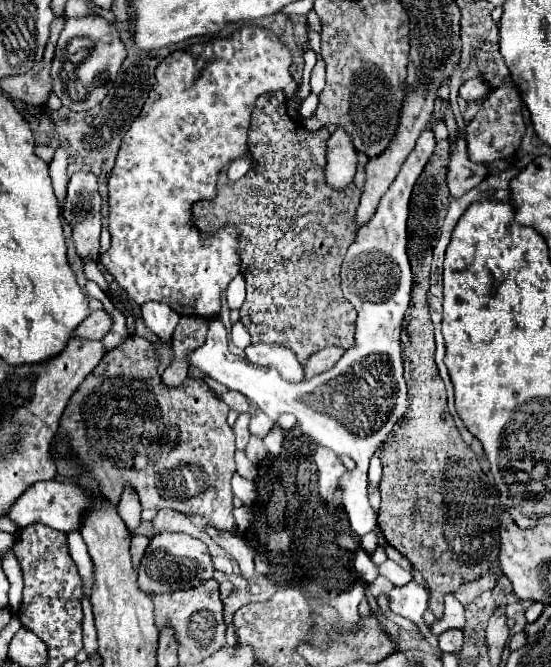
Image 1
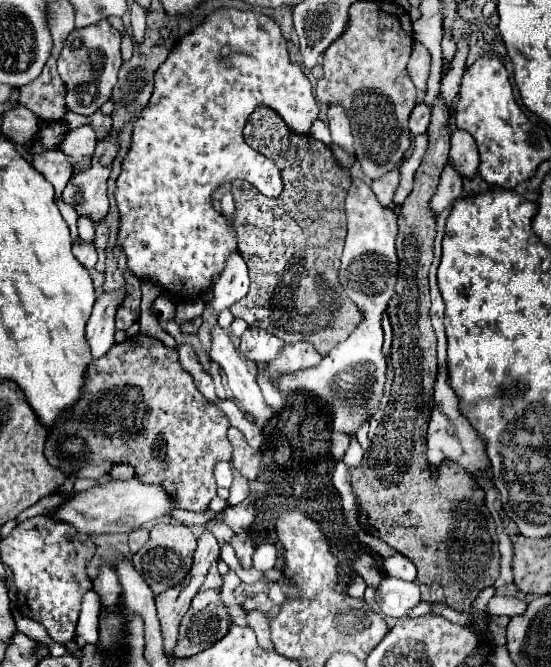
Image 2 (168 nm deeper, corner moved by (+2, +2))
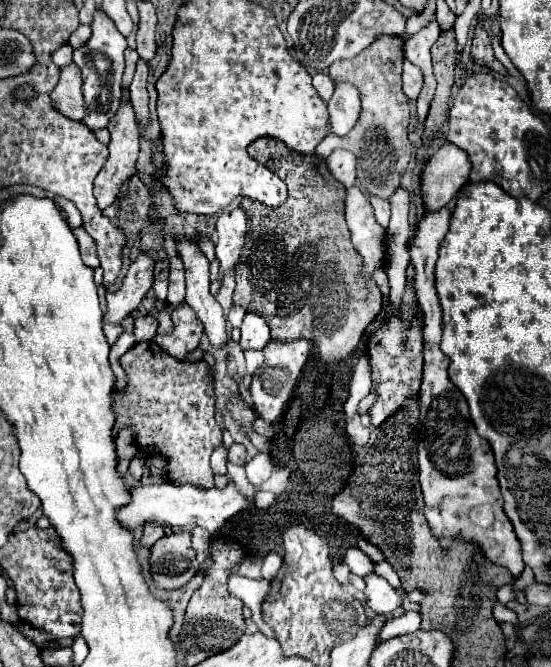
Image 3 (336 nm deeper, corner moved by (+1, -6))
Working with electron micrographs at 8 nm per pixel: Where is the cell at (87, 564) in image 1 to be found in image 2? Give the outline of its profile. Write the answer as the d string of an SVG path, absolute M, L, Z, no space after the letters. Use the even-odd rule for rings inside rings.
M89 588L81 602L81 618L77 624L75 642L79 646L97 644L97 638L99 638L97 628L99 628L99 596L95 588Z

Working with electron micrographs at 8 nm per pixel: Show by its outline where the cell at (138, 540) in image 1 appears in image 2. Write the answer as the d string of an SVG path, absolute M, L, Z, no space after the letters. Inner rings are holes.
M143 528L131 532L131 534L129 534L129 548L131 548L131 554L135 554L135 552L147 542L147 538L149 538L149 532L143 530Z

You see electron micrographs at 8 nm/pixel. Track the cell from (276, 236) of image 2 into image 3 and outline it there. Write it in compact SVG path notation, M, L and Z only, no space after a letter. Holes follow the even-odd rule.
M262 138L248 146L248 154L274 170L288 186L288 198L274 210L250 210L250 200L244 198L240 208L248 216L250 240L244 242L240 262L236 264L236 290L234 304L258 312L270 326L274 340L306 338L320 348L320 356L326 362L344 360L350 356L364 336L368 324L378 316L382 308L382 292L374 280L362 280L362 256L350 242L350 230L344 220L344 196L346 188L326 168L326 162L318 156L304 156L286 148L284 142L274 138Z

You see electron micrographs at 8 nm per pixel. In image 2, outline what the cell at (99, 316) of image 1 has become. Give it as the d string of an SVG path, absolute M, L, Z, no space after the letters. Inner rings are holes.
M125 306L117 308L117 314L115 314L115 328L117 330L127 330L135 320L137 320L137 316L129 308L125 308Z

